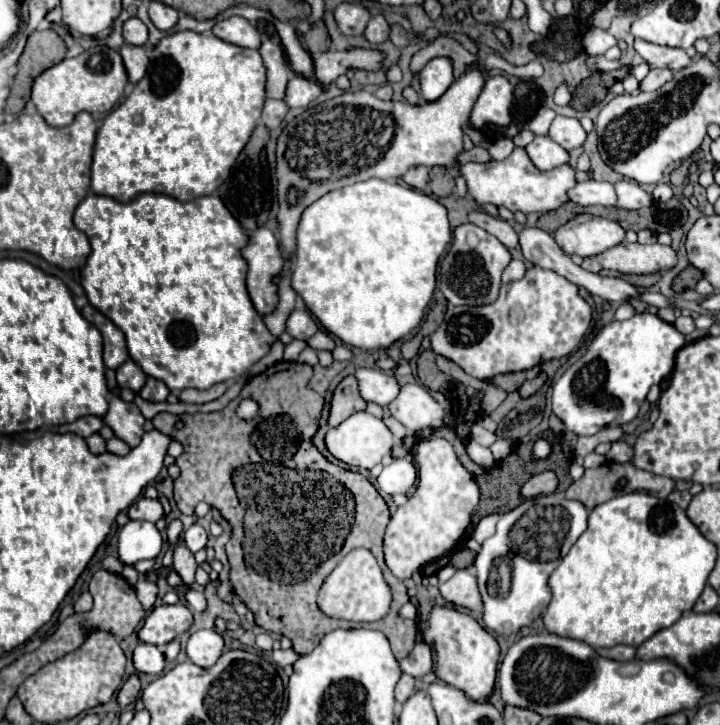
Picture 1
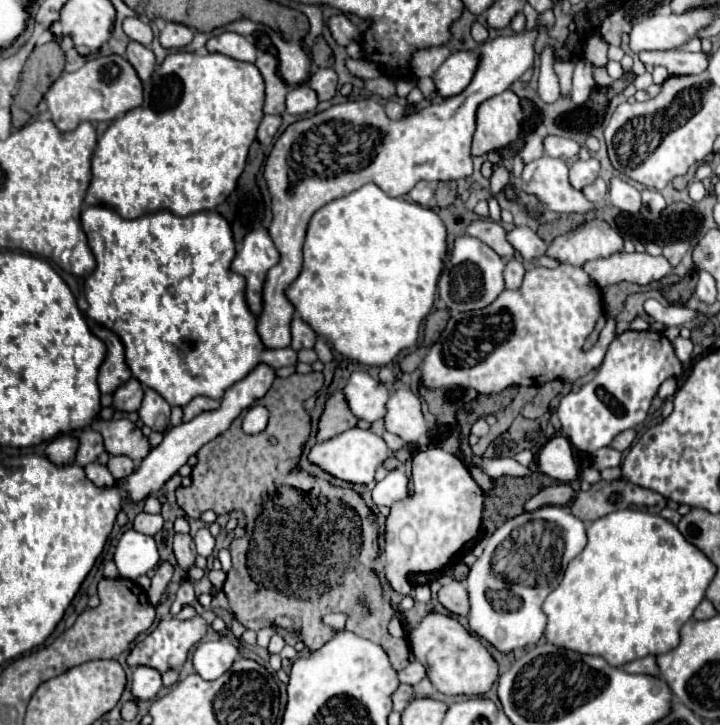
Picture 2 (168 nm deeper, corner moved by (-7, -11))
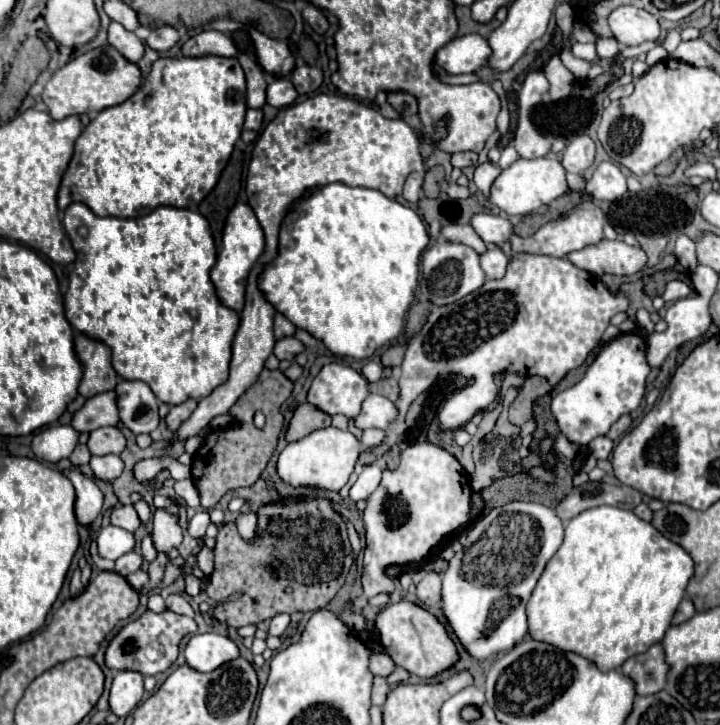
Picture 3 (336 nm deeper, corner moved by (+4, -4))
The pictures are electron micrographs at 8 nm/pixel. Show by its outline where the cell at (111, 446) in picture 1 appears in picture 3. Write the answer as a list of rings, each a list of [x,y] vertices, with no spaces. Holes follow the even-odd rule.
[[[114,454],[92,456],[90,468],[92,468],[94,476],[104,482],[114,482],[124,472],[124,464],[122,464],[120,456],[114,456]]]

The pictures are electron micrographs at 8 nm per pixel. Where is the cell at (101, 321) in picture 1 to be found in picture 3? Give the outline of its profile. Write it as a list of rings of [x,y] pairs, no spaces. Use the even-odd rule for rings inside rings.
[[[74,332],[74,348],[84,368],[78,394],[90,398],[100,392],[114,390],[118,378],[110,364],[110,350],[102,342],[96,342],[80,332]]]

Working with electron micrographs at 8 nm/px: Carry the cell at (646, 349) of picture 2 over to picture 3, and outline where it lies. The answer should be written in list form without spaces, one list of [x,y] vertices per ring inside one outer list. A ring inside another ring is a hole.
[[[620,334],[608,342],[588,366],[584,378],[552,398],[552,414],[558,420],[562,434],[574,444],[588,444],[594,438],[604,436],[620,416],[630,414],[640,406],[648,372],[646,342],[640,334]]]

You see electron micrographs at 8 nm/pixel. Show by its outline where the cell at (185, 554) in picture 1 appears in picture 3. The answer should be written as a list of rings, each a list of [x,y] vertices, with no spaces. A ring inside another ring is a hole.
[[[156,508],[152,522],[152,540],[158,552],[168,552],[182,542],[182,524],[176,514],[170,514],[164,508]]]

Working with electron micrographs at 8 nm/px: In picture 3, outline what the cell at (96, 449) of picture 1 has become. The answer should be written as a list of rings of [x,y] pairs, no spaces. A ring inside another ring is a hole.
[[[70,470],[68,478],[70,478],[70,482],[74,484],[74,490],[76,490],[74,514],[76,514],[78,528],[90,526],[98,518],[98,514],[102,512],[102,492],[100,492],[100,488],[96,486],[94,480],[86,478],[78,470]]]

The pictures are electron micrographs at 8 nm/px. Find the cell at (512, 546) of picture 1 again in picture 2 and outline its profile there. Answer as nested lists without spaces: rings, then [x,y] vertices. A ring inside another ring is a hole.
[[[545,505],[533,513],[521,513],[505,521],[489,537],[483,555],[475,561],[475,565],[471,565],[471,571],[465,579],[469,591],[469,603],[471,603],[471,613],[469,613],[471,629],[503,653],[537,643],[547,623],[547,615],[543,613],[541,605],[545,597],[561,583],[569,561],[575,555],[579,555],[585,545],[587,545],[585,523],[577,519],[569,509],[563,509],[559,505]]]

